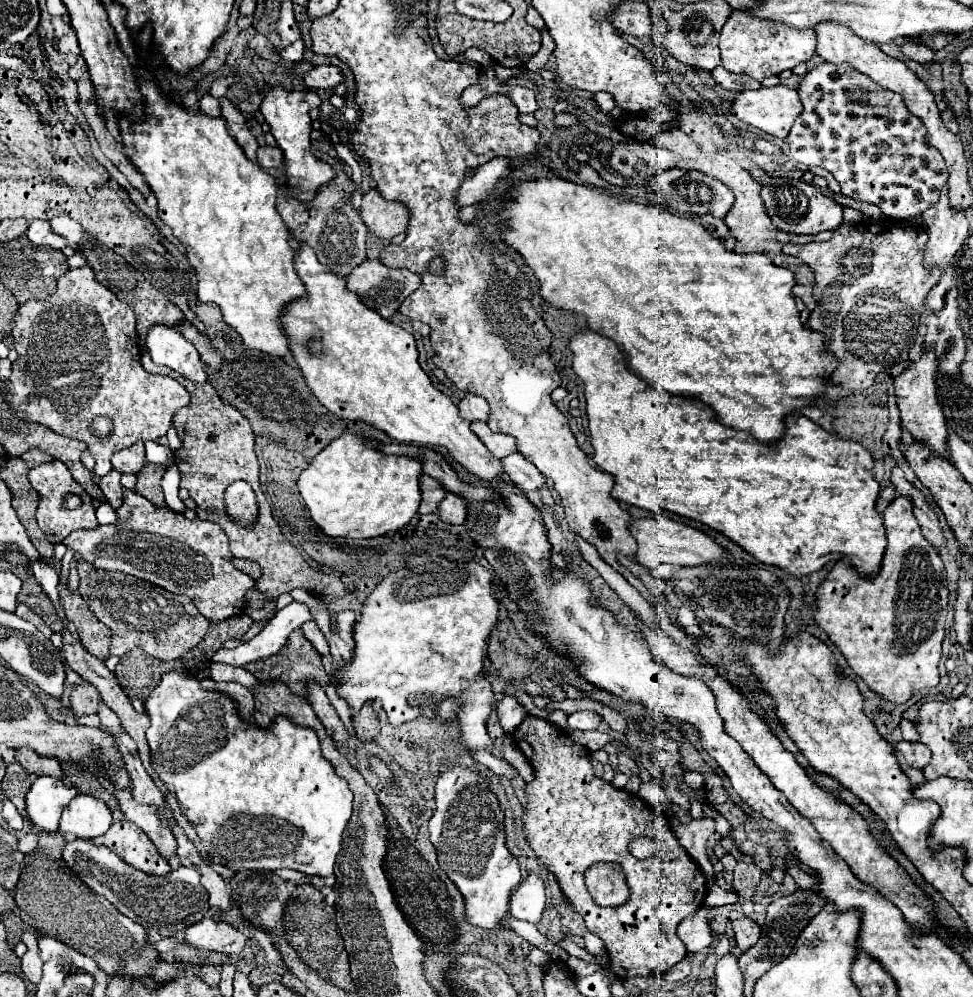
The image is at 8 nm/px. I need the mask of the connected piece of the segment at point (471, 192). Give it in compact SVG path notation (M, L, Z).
M495 157L495 159L487 161L485 165L479 165L479 169L473 169L463 179L459 193L455 195L457 197L455 203L465 207L465 205L473 205L481 199L487 199L493 193L499 179L503 179L507 173L509 173L509 159L505 159L505 157Z

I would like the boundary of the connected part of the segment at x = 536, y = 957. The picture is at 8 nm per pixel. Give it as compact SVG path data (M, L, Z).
M533 947L529 951L529 953L527 954L527 958L536 966L545 966L552 960L551 956L548 953L536 947Z

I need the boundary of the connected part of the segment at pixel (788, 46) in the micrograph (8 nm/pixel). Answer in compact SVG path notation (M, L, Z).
M751 9L733 11L719 37L723 67L731 73L743 73L757 81L761 81L763 77L779 75L787 69L793 69L799 63L809 61L815 53L815 45L817 39L813 29L795 29L787 23L761 19L753 15Z

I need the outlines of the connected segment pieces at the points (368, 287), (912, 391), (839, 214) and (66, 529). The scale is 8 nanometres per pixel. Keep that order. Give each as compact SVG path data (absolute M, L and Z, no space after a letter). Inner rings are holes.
M363 261L347 277L347 289L361 297L361 301L389 319L405 301L409 293L419 287L419 275L407 269L389 269L379 261Z
M921 347L921 355L917 361L913 361L903 373L899 373L895 381L895 395L897 395L897 407L901 411L901 425L907 429L915 439L923 441L927 447L937 451L941 457L947 457L947 427L943 411L937 403L937 385L935 385L935 353L933 349Z
M769 177L763 183L761 199L765 203L767 215L771 217L773 225L779 227L783 233L793 235L817 235L821 231L833 231L843 223L843 207L837 205L833 199L825 197L815 185L809 185L801 179L785 179L785 177Z
M53 461L53 463L43 463L43 465L37 465L37 467L31 467L29 469L29 475L27 475L31 487L35 487L37 495L39 495L39 507L37 507L37 523L41 527L41 531L45 533L47 541L51 543L61 543L71 531L77 531L77 529L93 529L97 523L95 519L95 507L91 505L91 497L83 491L83 487L73 479L71 471L67 469L65 463L61 461ZM67 495L77 495L81 497L81 507L73 509L73 511L67 511L63 509L63 497Z

